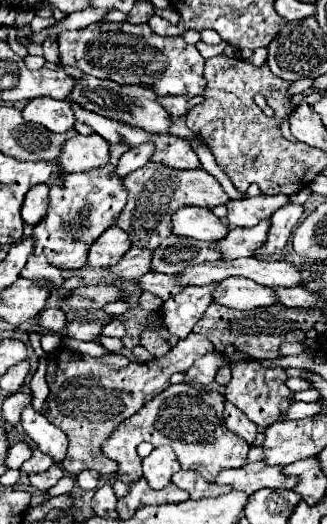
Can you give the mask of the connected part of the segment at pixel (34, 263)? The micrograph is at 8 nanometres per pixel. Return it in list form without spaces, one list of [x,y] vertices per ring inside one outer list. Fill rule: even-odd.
[[[30,254],[30,258],[28,258],[26,266],[22,268],[20,276],[22,276],[22,278],[36,280],[36,282],[40,282],[40,280],[48,280],[54,288],[58,288],[58,286],[64,284],[64,278],[62,278],[62,274],[60,274],[60,268],[52,266],[46,258],[36,256],[36,254]]]

